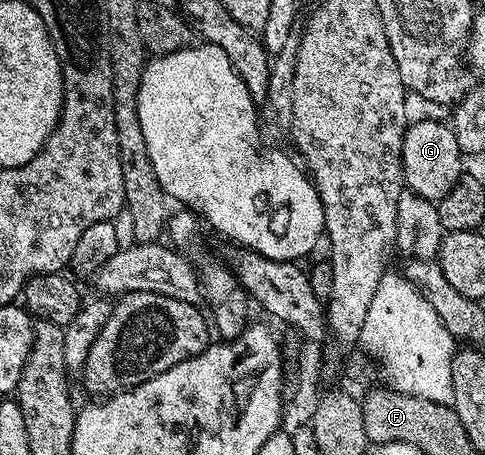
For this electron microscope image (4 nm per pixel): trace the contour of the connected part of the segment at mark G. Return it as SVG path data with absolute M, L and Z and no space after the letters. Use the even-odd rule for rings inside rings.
M419 120L408 123L403 135L403 179L406 187L427 200L439 201L465 174L465 153L457 146L457 134L450 123Z

